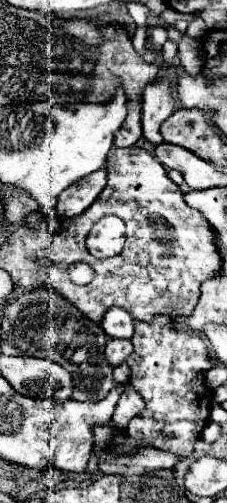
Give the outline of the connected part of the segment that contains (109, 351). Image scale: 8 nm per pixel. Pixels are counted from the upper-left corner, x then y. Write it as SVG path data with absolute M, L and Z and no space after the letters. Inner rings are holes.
M111 339L105 347L105 359L111 363L111 367L119 367L127 355L133 351L133 345L129 339Z

